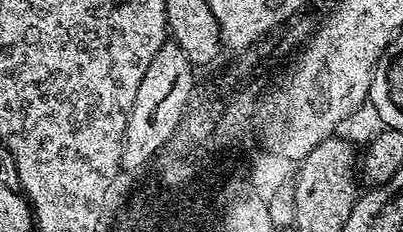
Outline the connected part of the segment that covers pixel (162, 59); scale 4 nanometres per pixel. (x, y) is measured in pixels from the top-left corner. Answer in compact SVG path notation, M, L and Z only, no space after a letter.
M165 42L155 59L151 59L151 67L147 67L147 75L143 75L143 83L139 83L137 105L133 118L127 122L127 131L123 139L122 151L125 152L125 164L137 165L144 161L149 153L165 141L176 125L180 116L181 105L189 91L189 68L185 59L173 45Z

